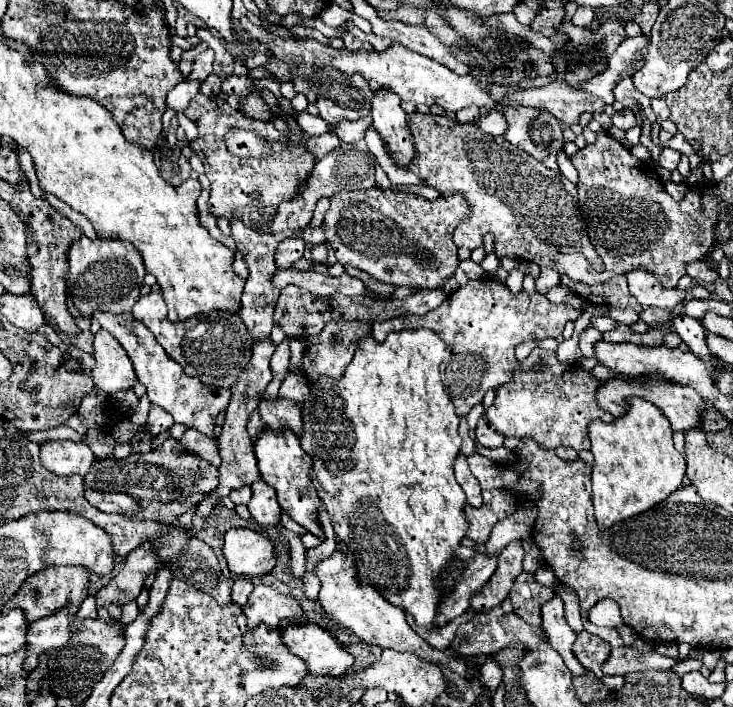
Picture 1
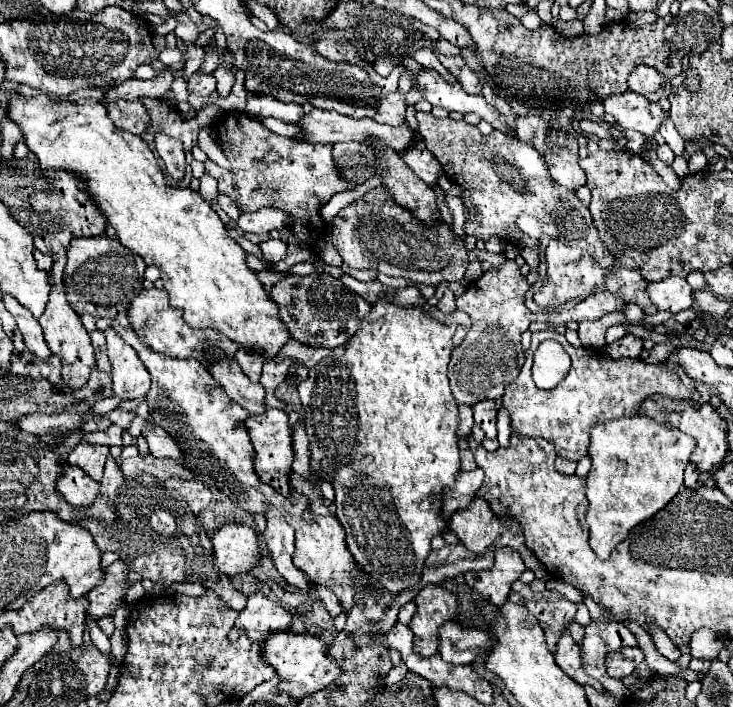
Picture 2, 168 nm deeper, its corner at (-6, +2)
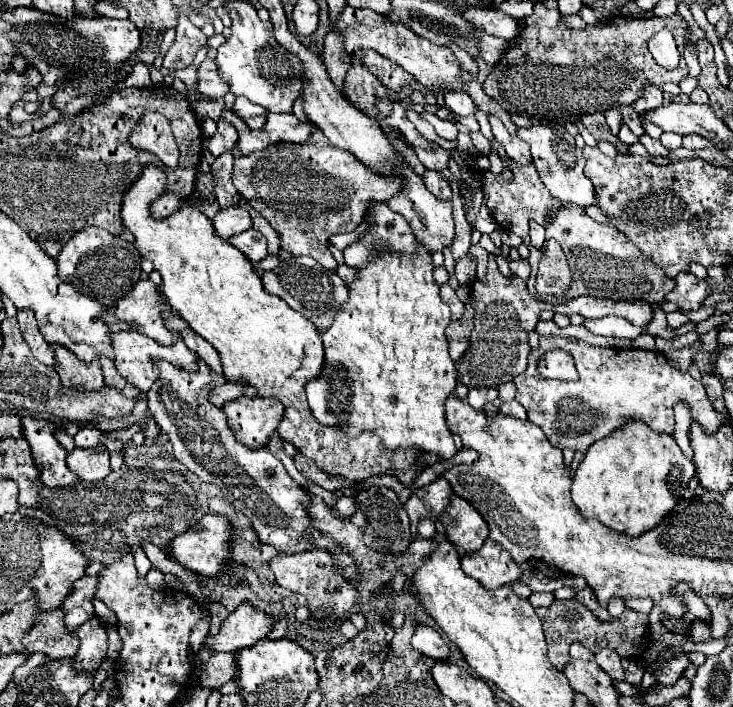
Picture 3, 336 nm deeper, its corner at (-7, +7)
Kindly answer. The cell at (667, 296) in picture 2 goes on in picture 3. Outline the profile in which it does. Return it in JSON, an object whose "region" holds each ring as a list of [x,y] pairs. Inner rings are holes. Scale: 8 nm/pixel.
{"region":[[[691,272],[675,276],[675,290],[665,294],[667,302],[675,302],[681,310],[697,310],[703,300],[711,294],[711,288],[705,280],[697,280]]]}

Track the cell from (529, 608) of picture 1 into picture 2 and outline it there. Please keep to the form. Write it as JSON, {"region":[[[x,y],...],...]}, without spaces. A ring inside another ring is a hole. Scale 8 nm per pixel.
{"region":[[[516,581],[512,585],[514,591],[518,591],[524,597],[526,609],[538,619],[540,627],[544,629],[548,649],[556,653],[556,645],[560,635],[568,629],[570,623],[576,623],[576,603],[568,601],[556,591],[542,591],[542,593],[532,593],[528,585],[522,581]]]}

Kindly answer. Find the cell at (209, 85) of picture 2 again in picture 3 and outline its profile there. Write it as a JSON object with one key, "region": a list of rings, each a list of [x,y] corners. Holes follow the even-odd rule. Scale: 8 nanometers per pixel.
{"region":[[[205,60],[197,68],[197,86],[199,86],[199,92],[209,98],[223,98],[229,92],[229,86],[217,74],[215,60]]]}

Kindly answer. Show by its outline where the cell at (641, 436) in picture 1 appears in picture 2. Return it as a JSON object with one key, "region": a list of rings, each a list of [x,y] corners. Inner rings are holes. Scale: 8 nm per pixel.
{"region":[[[622,417],[600,421],[592,427],[588,457],[592,459],[590,473],[586,475],[586,523],[590,531],[590,547],[600,559],[606,559],[614,545],[626,539],[632,527],[650,519],[664,505],[672,501],[672,497],[682,489],[684,469],[690,463],[690,453],[694,451],[694,439],[678,429],[668,429],[656,423],[650,417]]]}

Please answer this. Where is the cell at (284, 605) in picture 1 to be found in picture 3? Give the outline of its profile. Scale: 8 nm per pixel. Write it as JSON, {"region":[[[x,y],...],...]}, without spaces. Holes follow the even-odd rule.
{"region":[[[243,602],[223,622],[219,634],[213,640],[207,638],[207,644],[217,652],[237,652],[265,638],[271,632],[273,624],[275,624],[273,614],[267,614],[255,608],[253,604]]]}

